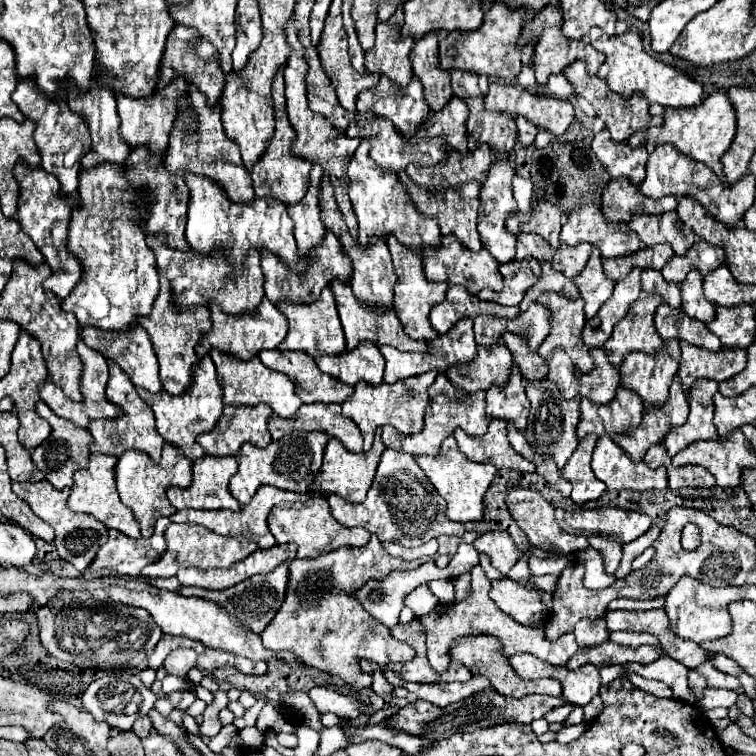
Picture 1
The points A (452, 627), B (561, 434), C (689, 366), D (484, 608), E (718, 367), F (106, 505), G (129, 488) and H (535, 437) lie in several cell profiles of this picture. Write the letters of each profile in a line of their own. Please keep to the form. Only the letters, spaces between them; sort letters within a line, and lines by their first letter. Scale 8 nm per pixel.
A D
B H
C E
F
G

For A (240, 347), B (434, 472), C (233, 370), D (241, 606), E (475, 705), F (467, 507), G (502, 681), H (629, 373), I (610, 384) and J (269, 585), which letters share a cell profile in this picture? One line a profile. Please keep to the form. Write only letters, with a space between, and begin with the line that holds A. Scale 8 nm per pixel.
A
B F
C
D J
E
G
H
I

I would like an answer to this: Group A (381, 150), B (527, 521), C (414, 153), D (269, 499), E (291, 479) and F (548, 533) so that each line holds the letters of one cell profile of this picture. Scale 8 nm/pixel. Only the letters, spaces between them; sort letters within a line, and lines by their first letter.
A C
B F
D
E

